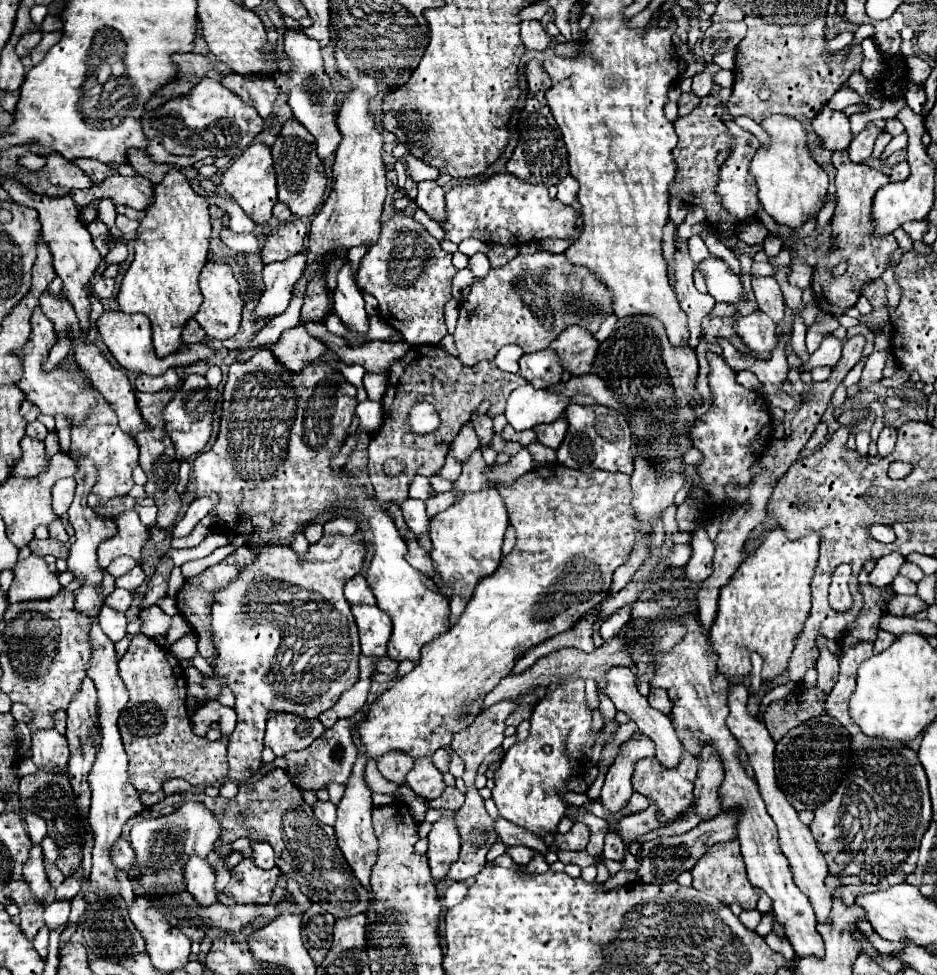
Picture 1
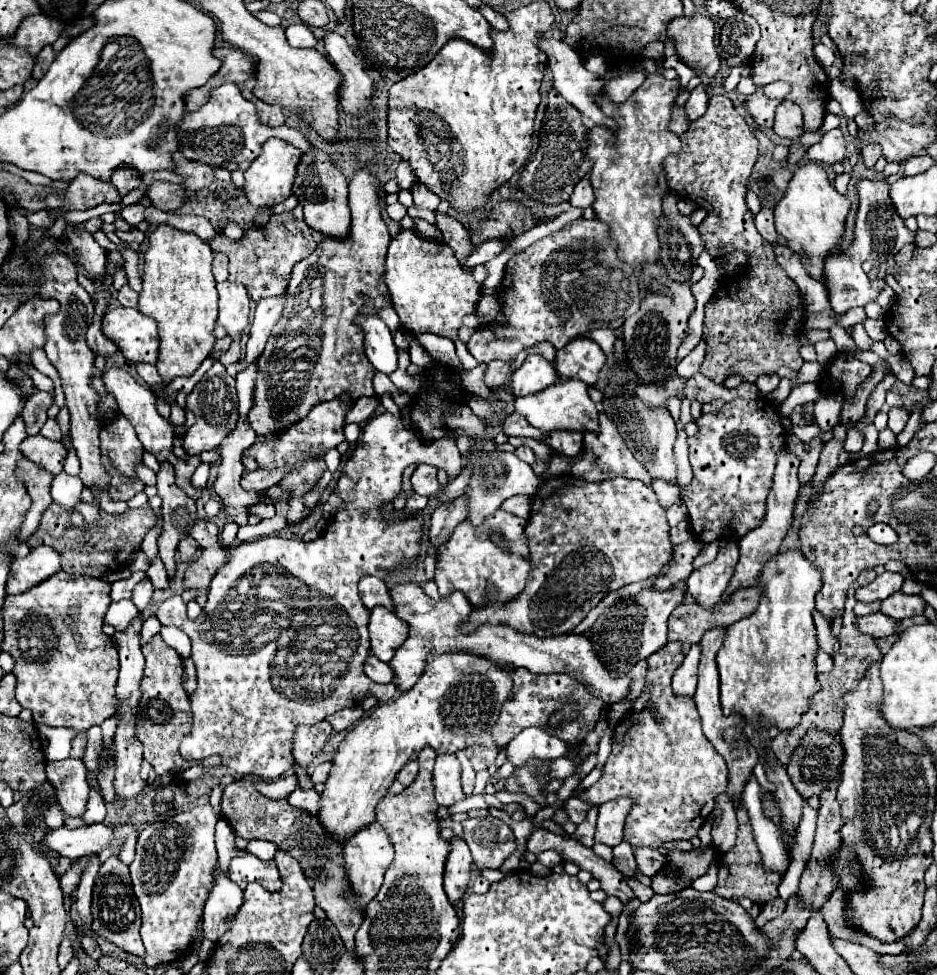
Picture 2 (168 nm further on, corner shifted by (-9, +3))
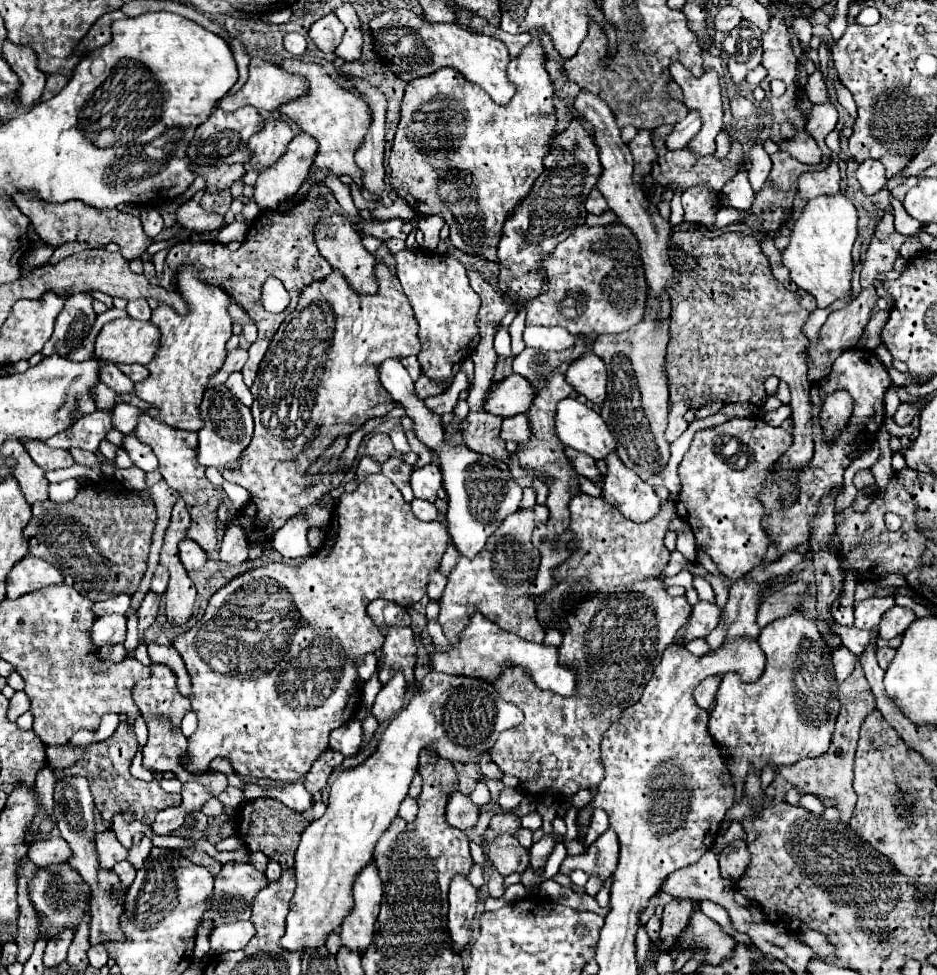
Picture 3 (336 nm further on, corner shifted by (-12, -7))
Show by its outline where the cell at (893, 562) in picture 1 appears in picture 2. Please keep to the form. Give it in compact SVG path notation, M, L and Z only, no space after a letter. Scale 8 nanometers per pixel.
M885 571L881 575L877 575L877 579L865 587L859 587L857 589L857 599L861 603L871 603L875 599L887 599L889 595L897 593L903 585L903 575L901 573L891 573L891 571Z

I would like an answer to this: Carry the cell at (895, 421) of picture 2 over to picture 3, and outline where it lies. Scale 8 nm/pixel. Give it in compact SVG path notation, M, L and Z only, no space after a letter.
M900 403L898 411L892 419L896 425L910 425L914 415L918 415L918 411L920 411L920 405L916 405L916 403Z

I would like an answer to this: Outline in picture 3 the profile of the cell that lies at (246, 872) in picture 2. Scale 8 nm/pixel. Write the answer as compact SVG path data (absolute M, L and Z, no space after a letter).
M226 863L222 865L222 871L214 877L214 891L212 895L206 899L208 911L202 917L202 923L196 931L196 947L194 947L194 959L202 959L208 953L208 941L210 941L210 933L214 927L218 927L218 923L226 923L230 921L228 915L232 915L232 919L248 919L250 917L250 907L252 901L256 897L256 893L268 885L268 879L262 871L258 871L256 867L248 865L248 863Z

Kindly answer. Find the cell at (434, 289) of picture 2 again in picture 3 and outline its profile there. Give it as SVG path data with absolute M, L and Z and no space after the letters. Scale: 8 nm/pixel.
M400 251L396 257L396 275L404 293L408 295L416 321L420 325L422 351L418 353L418 361L422 365L422 373L430 379L450 377L454 363L468 357L478 345L478 309L480 297L470 287L466 269L460 261L444 255L426 255L426 251Z

